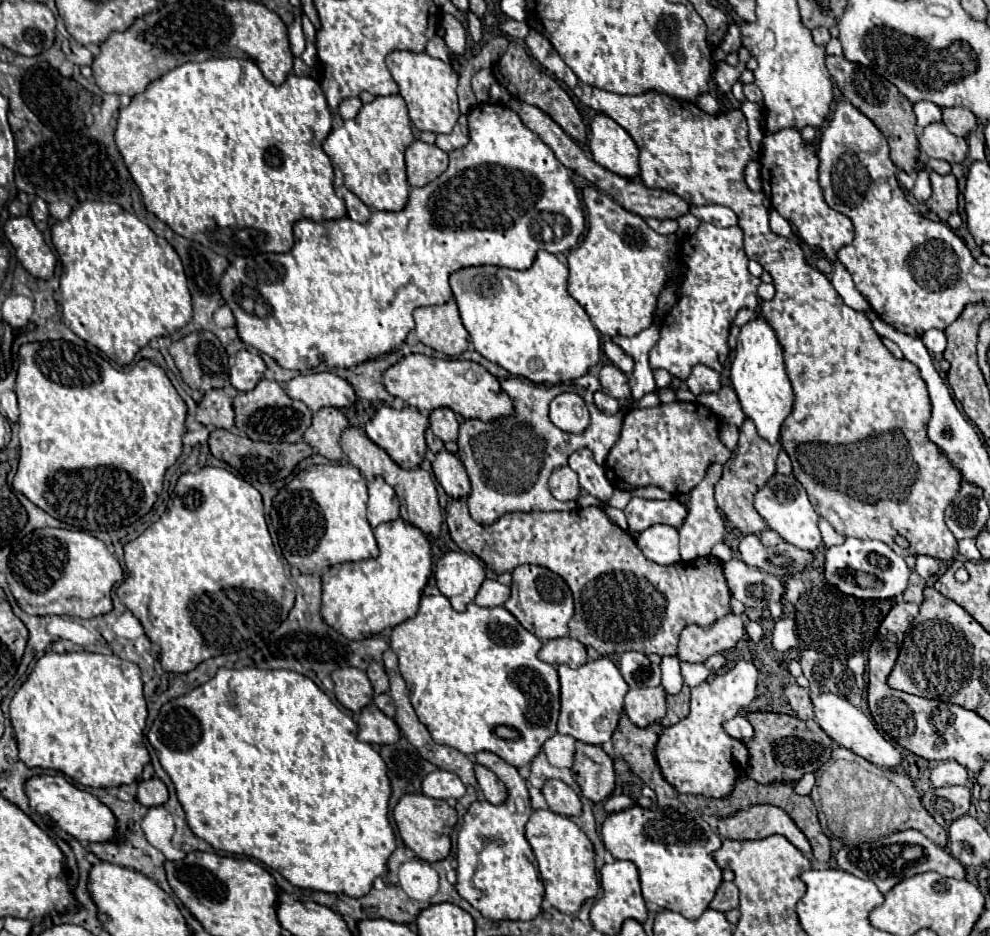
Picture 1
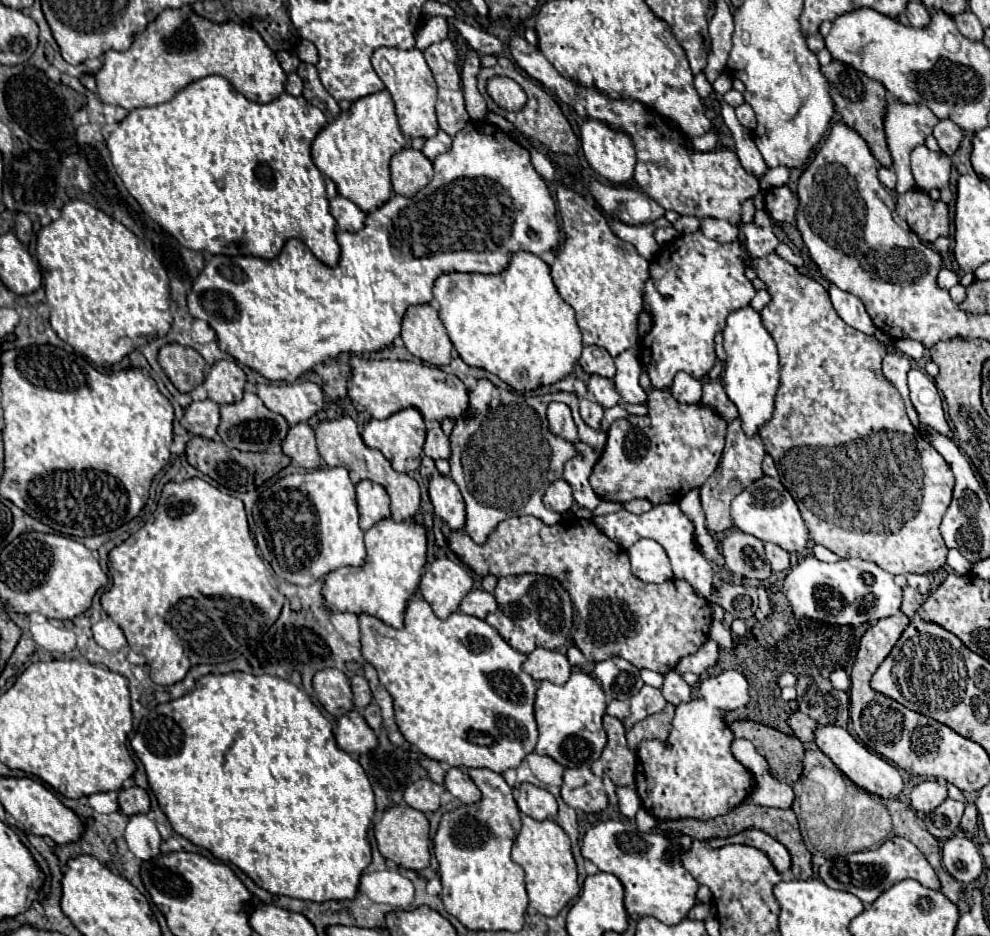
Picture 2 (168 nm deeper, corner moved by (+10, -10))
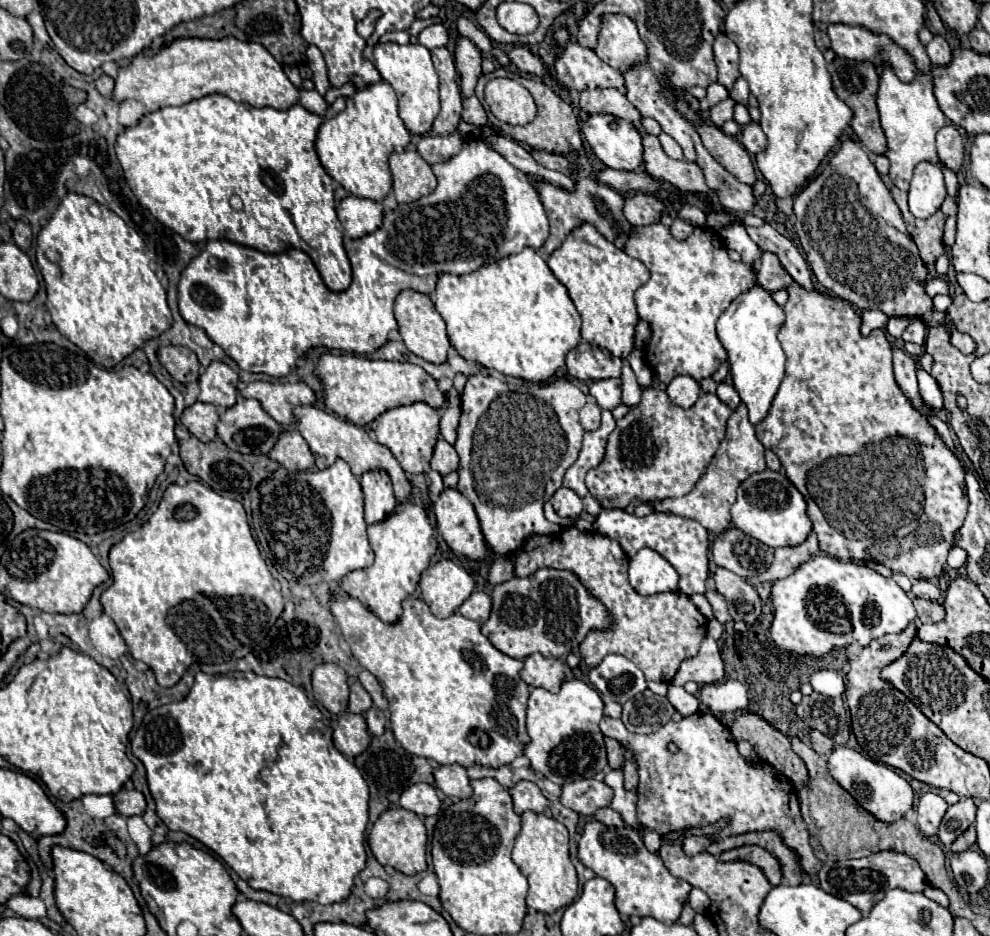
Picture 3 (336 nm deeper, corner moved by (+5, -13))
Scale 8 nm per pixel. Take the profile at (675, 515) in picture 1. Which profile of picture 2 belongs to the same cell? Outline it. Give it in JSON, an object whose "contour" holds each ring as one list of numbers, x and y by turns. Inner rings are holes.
{"contour":[[663,503,663,505,655,505,651,511,643,513,643,515,633,515,625,509,617,511,617,513,609,513,609,515,601,515,595,517,593,523,617,545,621,545,623,549,629,549,633,543,637,543,643,537,655,539,657,543,663,545,663,549,667,551,671,565,673,565,673,573,677,579,685,579,693,585,693,589,697,591,697,595,709,599,711,593,711,583,713,583,713,571,709,561,701,555,701,551,695,545,693,539,693,525,691,521,683,515,683,511,679,509,677,503]]}

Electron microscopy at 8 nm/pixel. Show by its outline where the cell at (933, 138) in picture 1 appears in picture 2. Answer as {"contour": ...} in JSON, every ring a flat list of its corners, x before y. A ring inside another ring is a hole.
{"contour":[[919,145,911,153,911,169,921,191,927,193,933,187,943,189,949,185,951,157,943,151,931,151,925,145]]}

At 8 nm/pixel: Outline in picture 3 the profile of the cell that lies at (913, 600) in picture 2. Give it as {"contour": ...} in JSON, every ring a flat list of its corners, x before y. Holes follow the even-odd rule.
{"contour":[[916,598,916,600,914,600,914,608,916,608,918,620,920,620,922,624,940,622,940,620,944,620,944,616,946,616,944,608,942,608,938,602,930,602,930,600]]}

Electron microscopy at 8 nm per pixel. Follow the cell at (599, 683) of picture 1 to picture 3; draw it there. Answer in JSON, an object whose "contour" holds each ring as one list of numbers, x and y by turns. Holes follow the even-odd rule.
{"contour":[[582,680,562,682,560,692,556,694,550,694,544,688,532,688,526,710,526,732,530,742,524,746,530,768,560,786,582,778,594,778,602,772,608,766,604,736,598,728,598,722,604,716,602,710,604,704,600,694]]}

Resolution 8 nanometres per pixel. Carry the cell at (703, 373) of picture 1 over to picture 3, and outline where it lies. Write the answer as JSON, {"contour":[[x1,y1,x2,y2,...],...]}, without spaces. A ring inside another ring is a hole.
{"contour":[[676,376,676,378,668,384,668,388,666,388,668,398,670,398,674,404,678,404,680,408,690,408,690,406,698,400,700,392,702,392,702,390,700,390,698,382,692,380,690,376]]}

